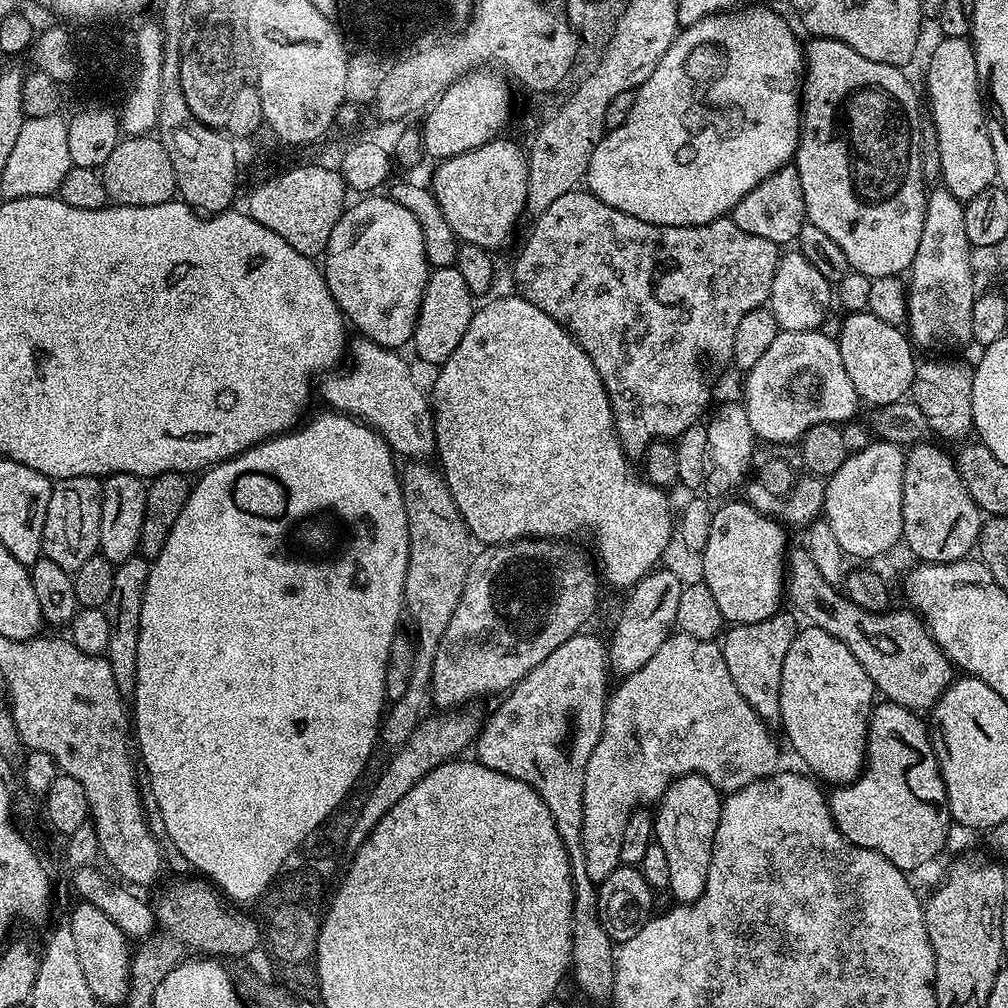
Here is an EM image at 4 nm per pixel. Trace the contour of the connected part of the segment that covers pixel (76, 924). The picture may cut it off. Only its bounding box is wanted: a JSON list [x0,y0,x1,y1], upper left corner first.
[71,902,130,1005]

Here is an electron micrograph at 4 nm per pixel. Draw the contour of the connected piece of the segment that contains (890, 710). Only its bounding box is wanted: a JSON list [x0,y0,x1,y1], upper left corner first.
[828,702,950,874]

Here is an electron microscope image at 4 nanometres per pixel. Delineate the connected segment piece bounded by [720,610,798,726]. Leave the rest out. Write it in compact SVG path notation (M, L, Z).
M787 611L775 612L762 622L733 624L723 633L720 644L726 658L726 670L730 670L734 686L738 686L738 694L742 694L742 698L750 702L754 714L758 714L758 718L762 718L770 726L780 724L782 662L786 662L786 650L790 650L790 642L794 642L798 631L797 617Z

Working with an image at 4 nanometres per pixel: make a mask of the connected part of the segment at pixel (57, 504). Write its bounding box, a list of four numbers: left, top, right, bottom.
[42,476,102,574]

